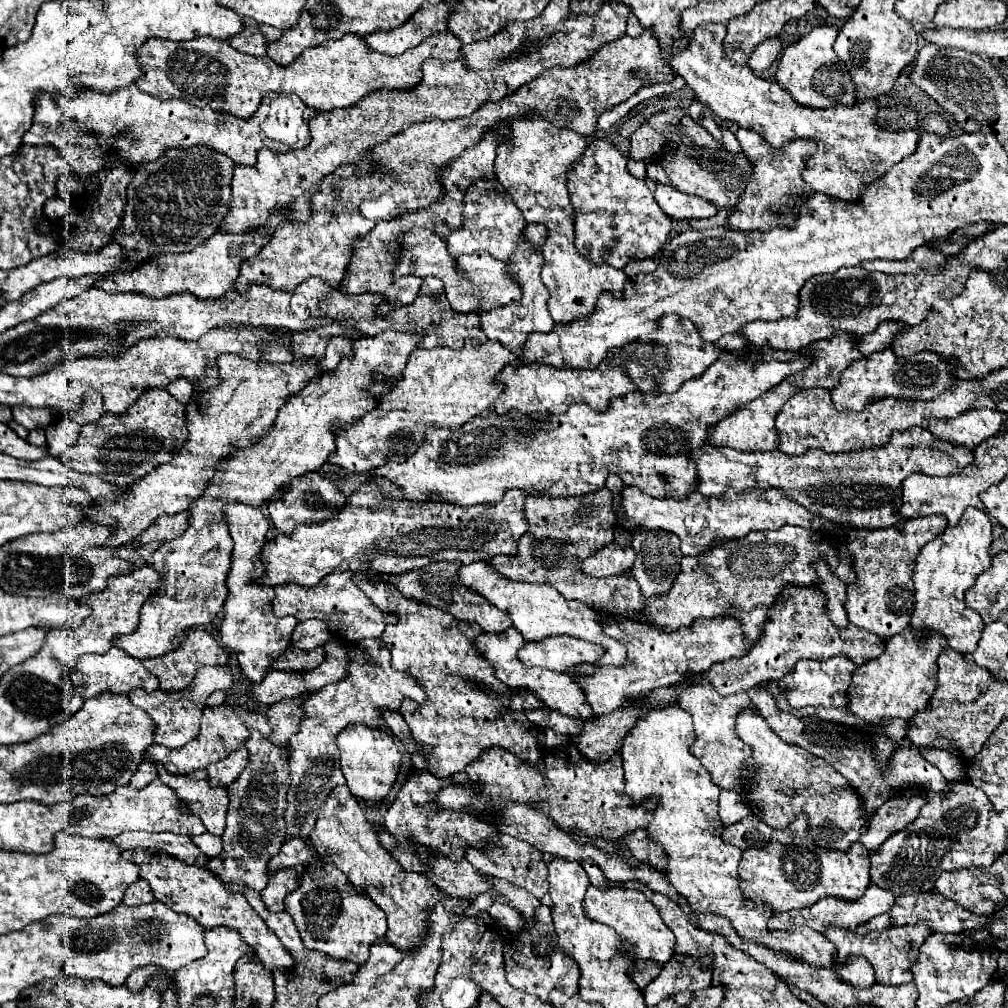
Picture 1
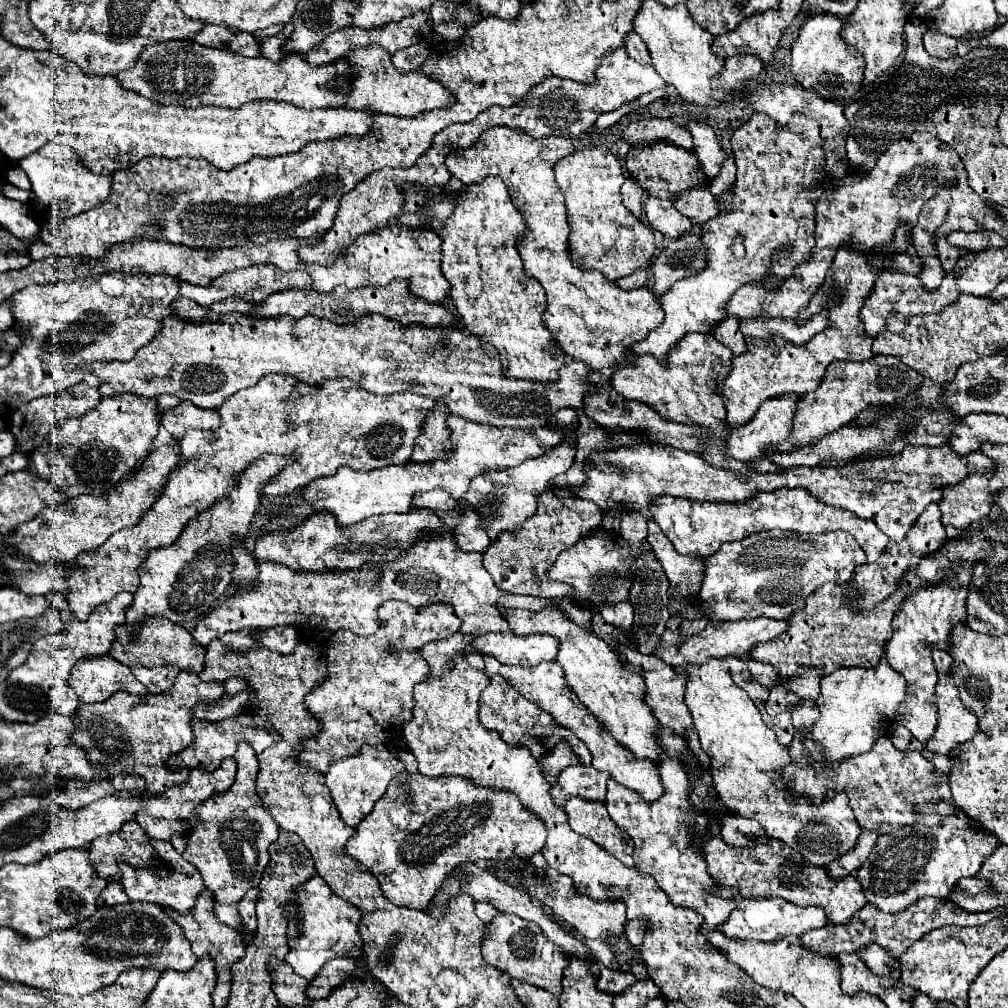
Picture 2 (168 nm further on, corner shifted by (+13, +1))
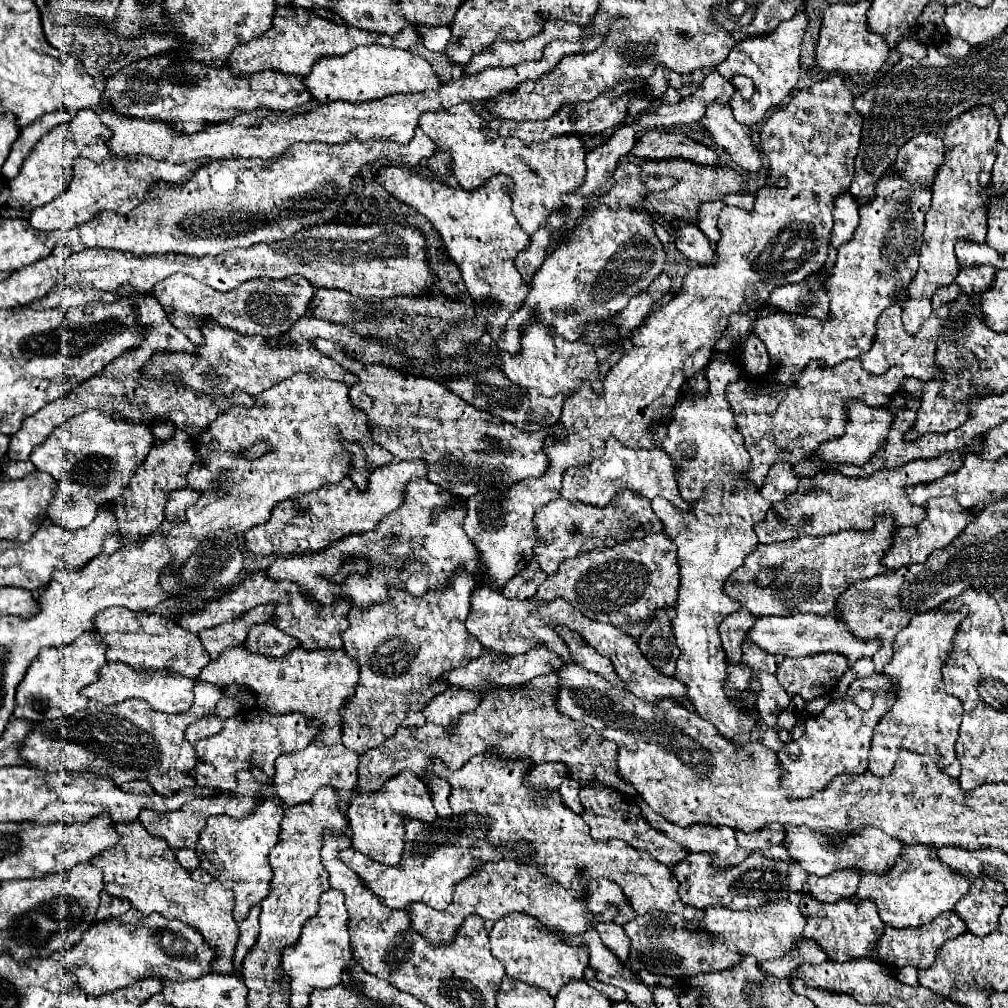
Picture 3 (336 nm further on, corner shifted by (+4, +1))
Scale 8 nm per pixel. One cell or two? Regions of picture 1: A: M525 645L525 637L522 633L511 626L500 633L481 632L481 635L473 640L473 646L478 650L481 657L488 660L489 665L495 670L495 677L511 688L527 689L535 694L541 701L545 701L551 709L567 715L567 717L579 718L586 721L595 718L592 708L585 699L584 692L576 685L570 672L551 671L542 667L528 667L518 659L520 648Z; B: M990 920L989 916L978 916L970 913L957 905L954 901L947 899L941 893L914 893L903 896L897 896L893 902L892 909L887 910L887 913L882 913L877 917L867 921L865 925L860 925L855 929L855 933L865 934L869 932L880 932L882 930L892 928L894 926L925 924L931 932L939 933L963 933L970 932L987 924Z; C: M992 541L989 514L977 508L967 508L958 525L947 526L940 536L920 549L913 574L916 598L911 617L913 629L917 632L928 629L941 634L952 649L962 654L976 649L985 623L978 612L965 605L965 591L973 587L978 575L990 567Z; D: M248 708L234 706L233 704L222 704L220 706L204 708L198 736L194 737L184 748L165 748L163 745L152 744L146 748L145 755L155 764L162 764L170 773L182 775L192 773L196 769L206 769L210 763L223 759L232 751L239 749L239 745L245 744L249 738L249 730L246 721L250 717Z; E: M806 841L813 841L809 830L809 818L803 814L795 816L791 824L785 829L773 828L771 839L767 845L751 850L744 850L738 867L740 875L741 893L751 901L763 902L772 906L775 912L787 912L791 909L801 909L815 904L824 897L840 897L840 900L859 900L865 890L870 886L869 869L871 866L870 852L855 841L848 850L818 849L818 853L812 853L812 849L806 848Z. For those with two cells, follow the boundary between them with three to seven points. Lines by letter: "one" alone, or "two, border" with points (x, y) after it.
A: one
B: one
C: one
D: one
E: one

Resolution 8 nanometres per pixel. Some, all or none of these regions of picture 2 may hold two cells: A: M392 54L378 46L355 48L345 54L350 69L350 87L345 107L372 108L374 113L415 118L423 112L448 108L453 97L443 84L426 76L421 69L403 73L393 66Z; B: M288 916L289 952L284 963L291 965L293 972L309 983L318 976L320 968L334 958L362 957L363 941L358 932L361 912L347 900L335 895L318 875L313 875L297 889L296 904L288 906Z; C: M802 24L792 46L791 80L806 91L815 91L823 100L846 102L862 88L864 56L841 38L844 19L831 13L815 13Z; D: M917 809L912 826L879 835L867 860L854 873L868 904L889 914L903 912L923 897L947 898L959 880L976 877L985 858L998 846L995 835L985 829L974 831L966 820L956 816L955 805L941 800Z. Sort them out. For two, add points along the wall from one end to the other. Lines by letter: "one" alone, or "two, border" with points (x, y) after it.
A: one
B: one
C: one
D: one

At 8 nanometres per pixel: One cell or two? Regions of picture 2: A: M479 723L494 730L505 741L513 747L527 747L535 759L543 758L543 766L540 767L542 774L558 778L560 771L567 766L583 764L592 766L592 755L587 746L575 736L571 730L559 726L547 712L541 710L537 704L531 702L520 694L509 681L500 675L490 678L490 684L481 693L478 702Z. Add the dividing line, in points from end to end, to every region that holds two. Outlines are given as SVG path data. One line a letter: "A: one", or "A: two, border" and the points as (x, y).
A: two, border (544, 756), (559, 741), (564, 741), (580, 762)

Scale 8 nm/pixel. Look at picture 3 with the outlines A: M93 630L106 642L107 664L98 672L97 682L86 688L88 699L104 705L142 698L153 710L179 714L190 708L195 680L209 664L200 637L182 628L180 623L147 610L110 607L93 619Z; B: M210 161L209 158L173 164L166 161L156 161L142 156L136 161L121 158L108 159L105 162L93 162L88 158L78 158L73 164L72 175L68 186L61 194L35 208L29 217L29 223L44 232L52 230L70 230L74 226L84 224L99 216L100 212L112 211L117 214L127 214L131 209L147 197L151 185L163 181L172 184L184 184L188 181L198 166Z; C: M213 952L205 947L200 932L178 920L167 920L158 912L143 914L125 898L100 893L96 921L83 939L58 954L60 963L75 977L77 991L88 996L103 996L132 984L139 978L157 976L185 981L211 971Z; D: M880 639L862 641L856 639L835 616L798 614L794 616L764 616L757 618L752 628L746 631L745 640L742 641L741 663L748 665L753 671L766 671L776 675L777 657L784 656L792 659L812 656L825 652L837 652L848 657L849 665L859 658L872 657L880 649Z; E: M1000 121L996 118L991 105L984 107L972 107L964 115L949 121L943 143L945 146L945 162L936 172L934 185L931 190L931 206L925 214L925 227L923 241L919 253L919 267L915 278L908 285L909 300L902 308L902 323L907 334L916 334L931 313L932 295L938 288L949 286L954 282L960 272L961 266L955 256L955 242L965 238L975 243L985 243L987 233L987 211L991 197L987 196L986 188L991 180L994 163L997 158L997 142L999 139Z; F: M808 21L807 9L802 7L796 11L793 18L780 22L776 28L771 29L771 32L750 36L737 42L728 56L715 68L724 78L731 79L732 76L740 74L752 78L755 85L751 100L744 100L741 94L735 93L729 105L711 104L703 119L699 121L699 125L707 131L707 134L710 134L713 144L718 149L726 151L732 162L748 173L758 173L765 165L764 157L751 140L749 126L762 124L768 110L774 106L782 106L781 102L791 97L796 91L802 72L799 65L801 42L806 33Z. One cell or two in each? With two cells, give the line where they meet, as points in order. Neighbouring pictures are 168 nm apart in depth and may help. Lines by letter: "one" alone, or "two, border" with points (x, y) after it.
A: two, border (107, 663), (109, 661), (127, 663), (137, 671), (172, 671), (194, 681)
B: one
C: two, border (131, 907), (117, 916), (108, 916), (96, 921)
D: two, border (745, 639), (752, 641), (776, 657)
E: one
F: two, border (729, 104), (732, 115), (738, 121), (748, 126)

